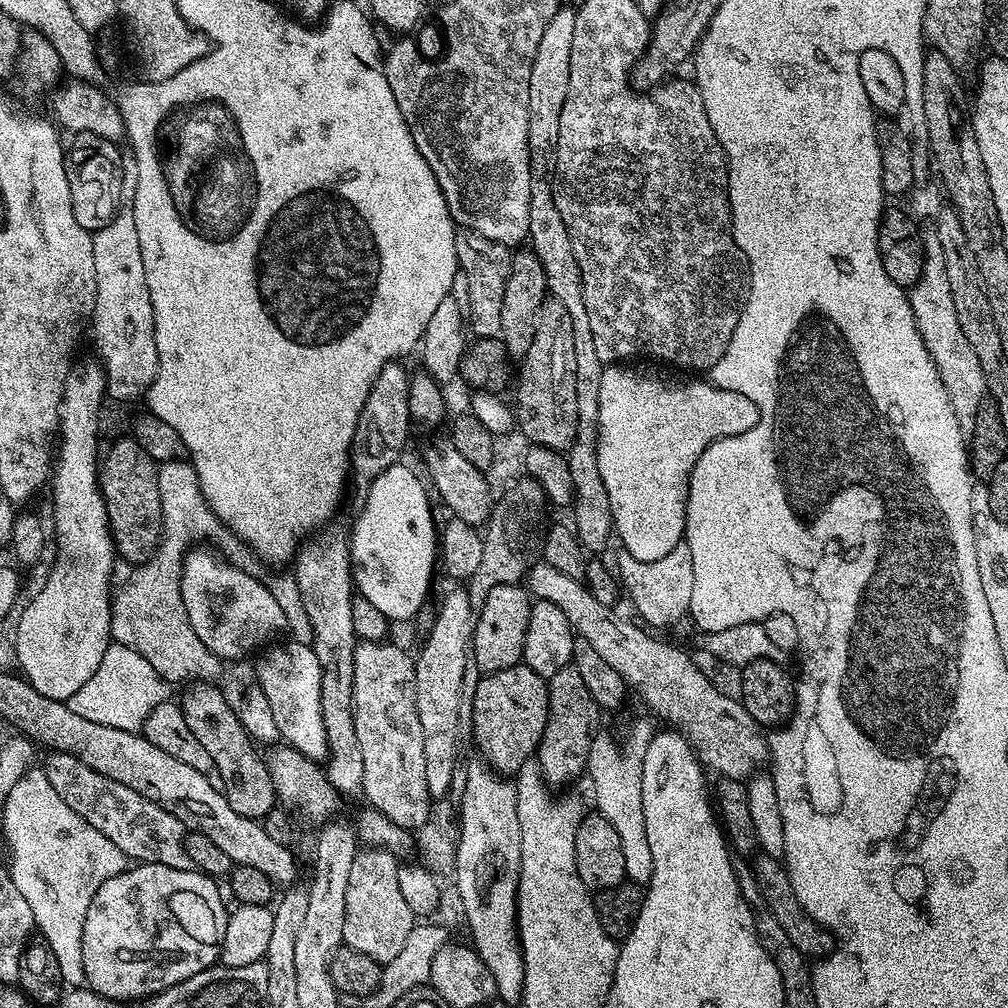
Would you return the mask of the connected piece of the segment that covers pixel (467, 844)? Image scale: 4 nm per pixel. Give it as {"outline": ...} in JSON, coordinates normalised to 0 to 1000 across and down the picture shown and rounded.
{"outline":[[[471,752],[462,758],[462,782],[454,794],[453,843],[451,873],[461,899],[462,921],[468,924],[467,939],[490,966],[492,987],[504,996],[517,995],[520,986],[520,945],[516,942],[514,914],[512,912],[512,885],[516,882],[518,859],[518,827],[514,815],[512,779],[505,771],[491,766],[479,753]]]}

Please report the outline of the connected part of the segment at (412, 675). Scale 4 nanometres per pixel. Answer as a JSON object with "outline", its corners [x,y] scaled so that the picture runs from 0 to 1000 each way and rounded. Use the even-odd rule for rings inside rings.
{"outline":[[[357,637],[351,645],[351,724],[355,724],[355,740],[359,743],[359,768],[361,769],[360,793],[365,793],[364,797],[373,805],[378,806],[383,812],[387,812],[389,817],[394,817],[397,821],[414,823],[429,809],[431,803],[431,792],[423,780],[423,744],[421,743],[421,733],[419,732],[419,716],[415,716],[415,700],[413,699],[413,657],[407,650],[404,651],[395,640],[390,637]]]}

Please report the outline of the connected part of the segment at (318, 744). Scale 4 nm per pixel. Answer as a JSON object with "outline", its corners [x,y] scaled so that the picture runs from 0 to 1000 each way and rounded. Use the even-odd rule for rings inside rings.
{"outline":[[[290,634],[284,639],[277,639],[270,641],[275,643],[267,642],[261,648],[263,651],[259,653],[258,664],[254,667],[255,673],[258,674],[255,675],[256,681],[264,688],[268,704],[272,704],[272,716],[276,716],[279,731],[305,754],[324,755],[325,737],[317,703],[319,665],[315,661],[315,653],[309,639],[298,640]]]}

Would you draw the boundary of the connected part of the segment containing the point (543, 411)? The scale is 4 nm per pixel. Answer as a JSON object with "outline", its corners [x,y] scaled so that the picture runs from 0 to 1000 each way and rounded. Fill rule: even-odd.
{"outline":[[[541,297],[534,315],[534,327],[530,327],[530,339],[526,339],[526,347],[515,361],[516,378],[512,381],[510,396],[514,429],[524,436],[525,441],[559,449],[571,434],[573,391],[569,363],[569,323],[558,300]]]}

